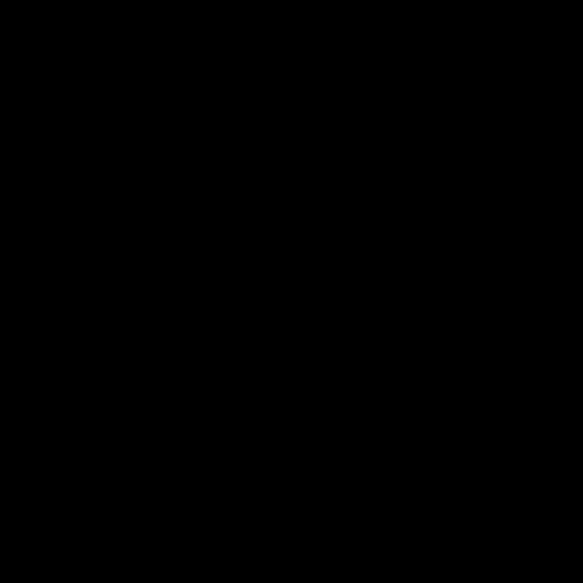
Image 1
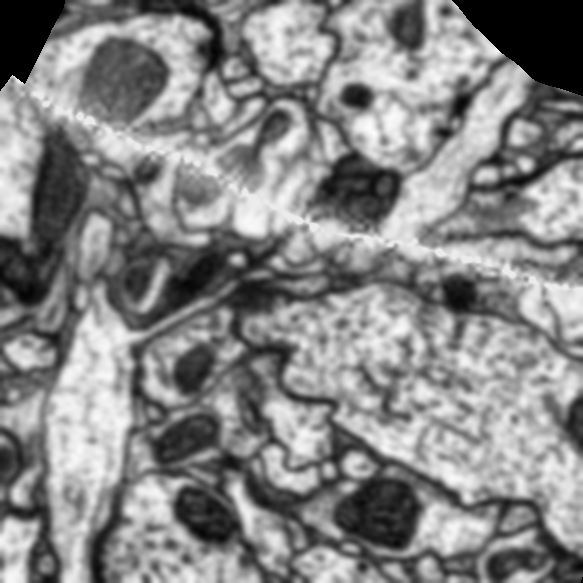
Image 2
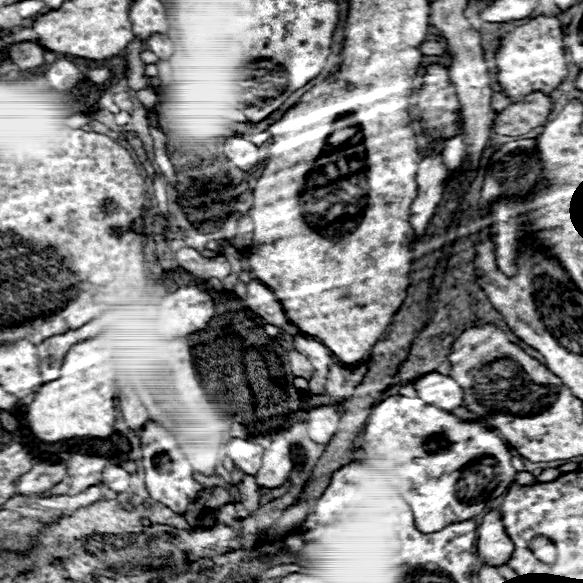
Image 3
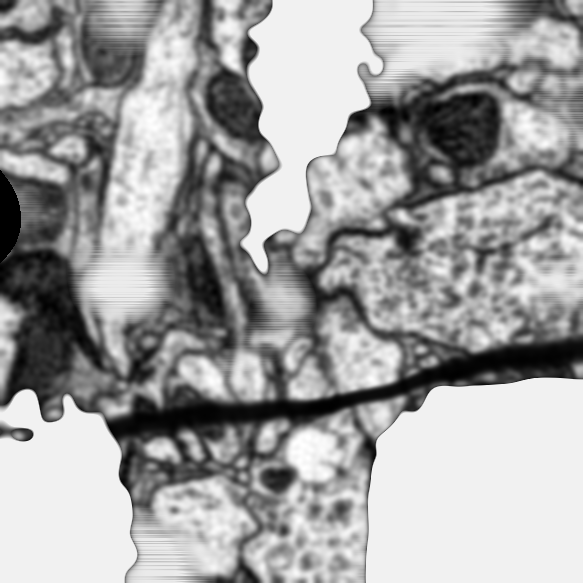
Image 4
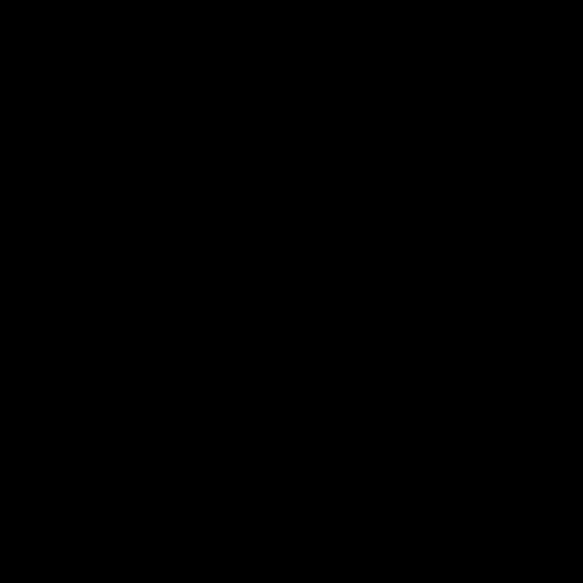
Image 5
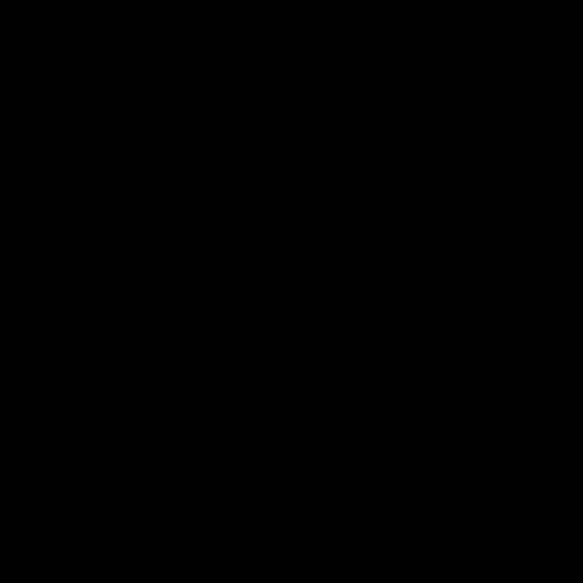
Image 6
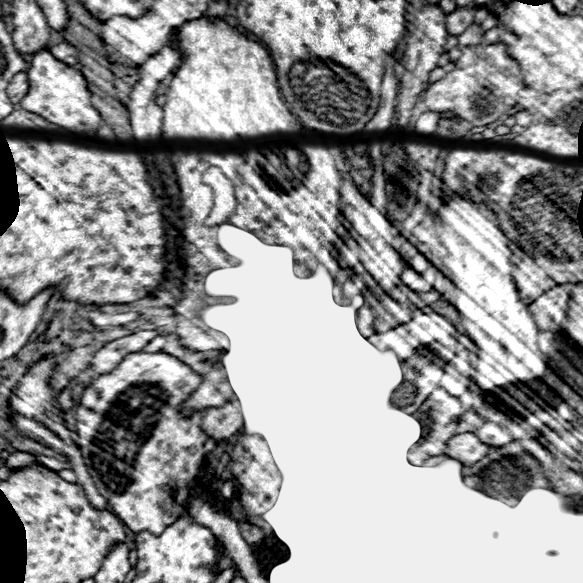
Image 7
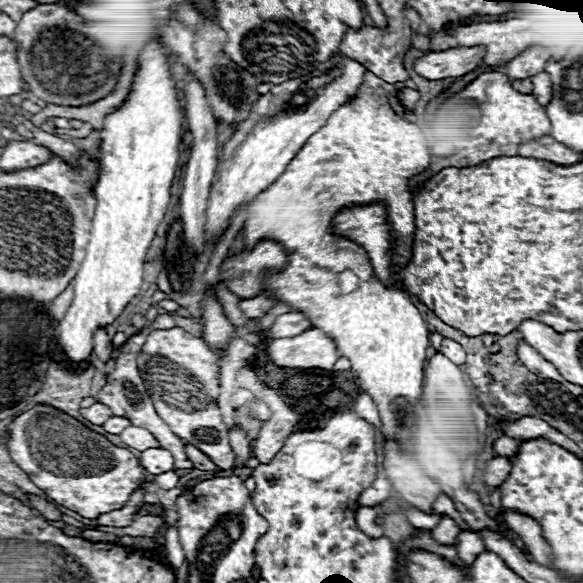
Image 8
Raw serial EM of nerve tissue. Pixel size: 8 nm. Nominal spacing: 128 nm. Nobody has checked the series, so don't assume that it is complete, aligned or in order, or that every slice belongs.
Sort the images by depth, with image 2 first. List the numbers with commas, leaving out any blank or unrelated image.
2, 4, 8, 7, 3

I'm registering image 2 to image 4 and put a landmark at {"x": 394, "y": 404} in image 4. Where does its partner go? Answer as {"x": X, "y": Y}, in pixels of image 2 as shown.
{"x": 451, "y": 193}

